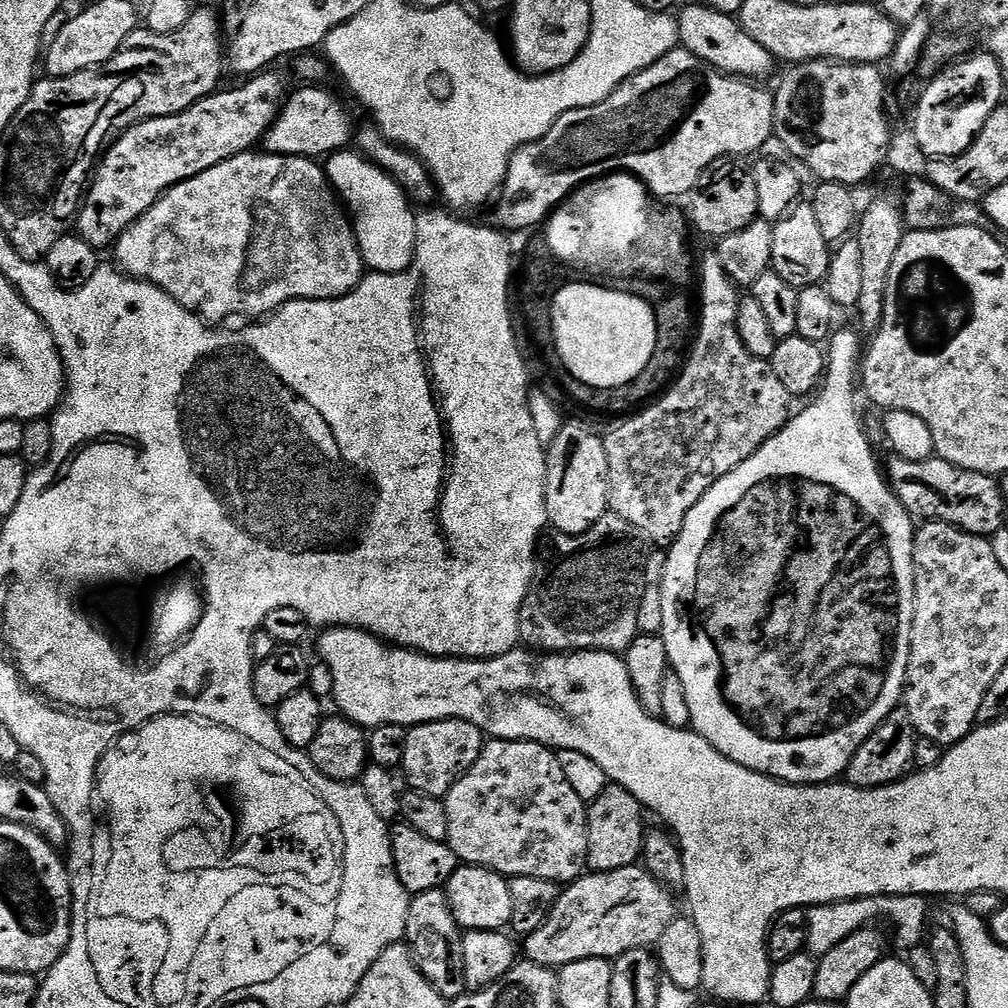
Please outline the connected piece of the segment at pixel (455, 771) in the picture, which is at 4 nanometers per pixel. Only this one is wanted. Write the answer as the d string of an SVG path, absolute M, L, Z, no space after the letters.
M435 720L429 724L415 725L406 738L402 769L411 791L447 796L455 784L478 762L486 743L485 733L465 720Z

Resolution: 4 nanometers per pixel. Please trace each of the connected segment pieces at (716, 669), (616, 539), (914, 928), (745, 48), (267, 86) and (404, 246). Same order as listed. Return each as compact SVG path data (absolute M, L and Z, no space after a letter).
M842 328L833 331L827 341L826 375L818 395L811 401L813 404L805 412L797 411L775 436L771 436L750 459L742 462L742 466L738 466L730 474L723 476L722 479L716 480L714 486L710 486L710 490L706 490L706 494L698 502L698 506L694 506L694 510L690 510L690 514L686 514L686 522L682 526L682 530L667 549L668 561L666 562L664 581L662 582L662 635L664 645L666 646L671 671L678 674L678 678L682 682L682 690L686 690L686 703L690 705L690 718L692 719L691 727L702 738L710 741L726 758L738 762L743 768L761 772L764 776L770 776L773 780L786 784L827 784L843 777L847 773L850 758L856 753L858 746L862 746L862 742L866 742L866 738L870 738L870 734L874 734L876 727L901 703L904 695L904 685L908 678L908 663L910 662L910 638L912 637L914 598L916 597L916 533L914 531L914 520L910 513L900 505L900 500L897 498L896 493L892 491L881 465L880 468L876 465L876 456L872 453L872 444L868 441L863 426L860 425L860 416L856 413L855 396L856 392L858 396L858 373L862 368L862 344L860 348L860 336L854 329Z
M605 514L590 530L577 536L553 531L538 552L538 567L532 591L520 611L520 638L529 649L544 654L614 652L623 654L640 632L638 606L646 586L648 552L639 530L626 518Z
M864 896L860 900L842 900L838 904L818 904L808 912L808 935L807 951L819 958L826 955L842 938L850 938L860 928L875 925L876 920L889 920L892 928L896 931L896 940L904 947L911 950L921 943L926 936L924 923L928 920L929 901L923 896Z
M696 2L689 8L682 8L678 12L680 44L690 54L705 60L711 68L719 68L729 76L760 78L756 76L766 75L768 67L774 64L774 57L758 42L754 42L750 34L744 32L736 16L722 14L718 10L706 7L702 2Z
M265 70L245 79L241 88L232 88L229 92L217 90L210 96L203 96L197 104L184 112L173 116L156 116L126 129L116 139L116 143L103 153L95 169L94 179L74 221L74 228L79 236L97 250L111 249L116 239L134 222L138 222L138 218L142 218L142 214L146 214L146 210L150 210L150 206L154 206L154 202L158 202L176 184L186 182L238 154L253 151L263 141L268 127L275 122L286 99L284 80L272 71L276 70Z
M356 150L333 152L327 157L326 175L337 197L350 209L352 229L356 231L356 241L365 265L372 272L401 272L411 266L416 253L417 213L412 212L413 205L403 186L390 173L383 172L377 164L373 164L367 156Z

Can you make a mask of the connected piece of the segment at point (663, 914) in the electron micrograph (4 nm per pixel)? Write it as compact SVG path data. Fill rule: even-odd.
M631 864L622 870L609 872L592 872L578 880L572 881L561 891L554 910L529 936L523 937L522 952L533 964L541 964L543 968L559 970L570 962L582 962L586 958L602 958L609 962L630 950L639 948L651 949L660 943L666 926L678 915L676 904L672 901L673 893L663 888L643 866Z

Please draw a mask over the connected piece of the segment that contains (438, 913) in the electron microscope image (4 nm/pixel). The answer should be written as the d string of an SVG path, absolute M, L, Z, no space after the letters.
M444 888L426 890L409 899L404 935L412 961L416 963L426 982L430 982L430 986L434 986L434 990L438 990L444 1000L451 1002L468 992L465 964L462 963L464 932L450 910L448 893Z

